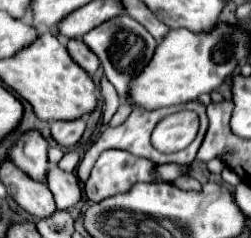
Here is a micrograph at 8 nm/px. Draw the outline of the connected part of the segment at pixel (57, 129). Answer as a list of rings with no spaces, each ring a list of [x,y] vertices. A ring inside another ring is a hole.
[[[78,119],[78,121],[54,121],[50,123],[50,131],[52,131],[52,137],[54,141],[60,145],[60,147],[74,147],[82,133],[84,133],[84,127],[86,127],[86,121],[84,119]]]

